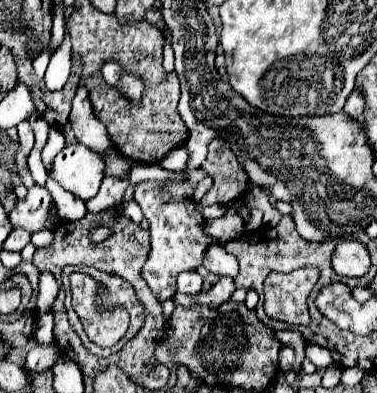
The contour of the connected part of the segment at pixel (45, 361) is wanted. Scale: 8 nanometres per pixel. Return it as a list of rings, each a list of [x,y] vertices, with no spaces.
[[[37,345],[27,355],[27,369],[29,371],[47,371],[59,359],[59,351],[53,345]]]

